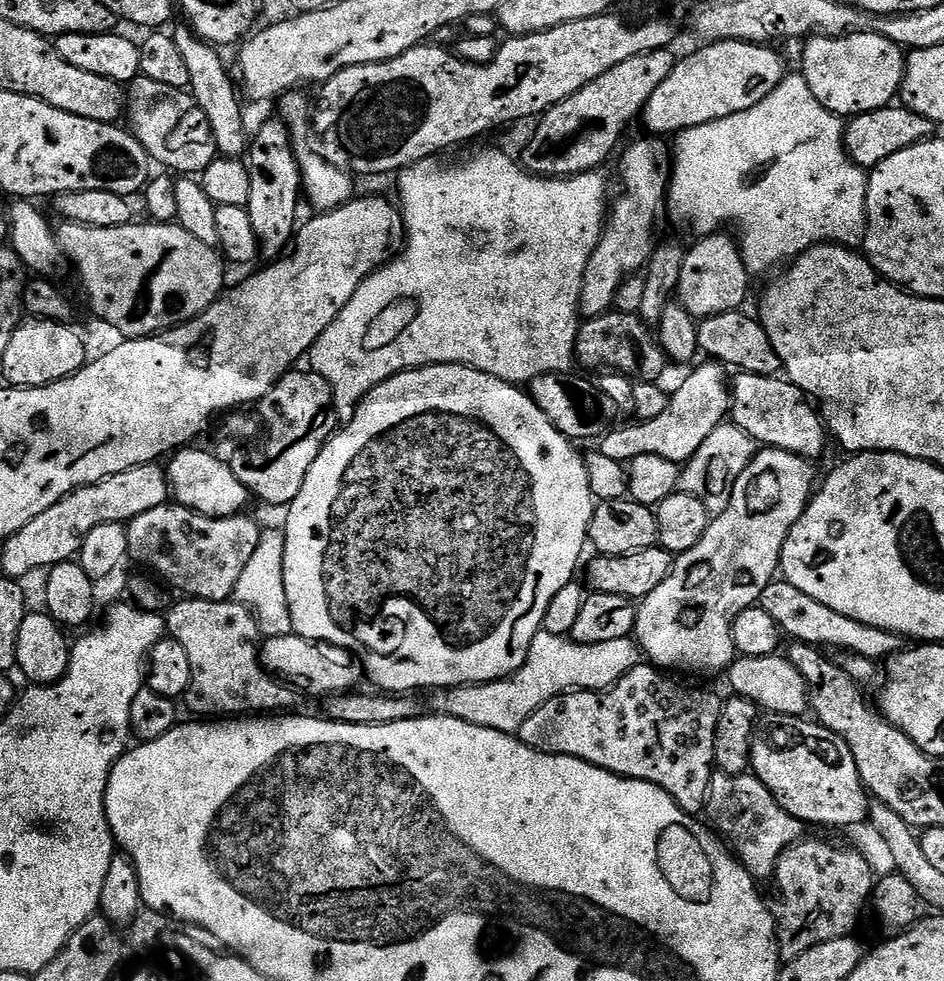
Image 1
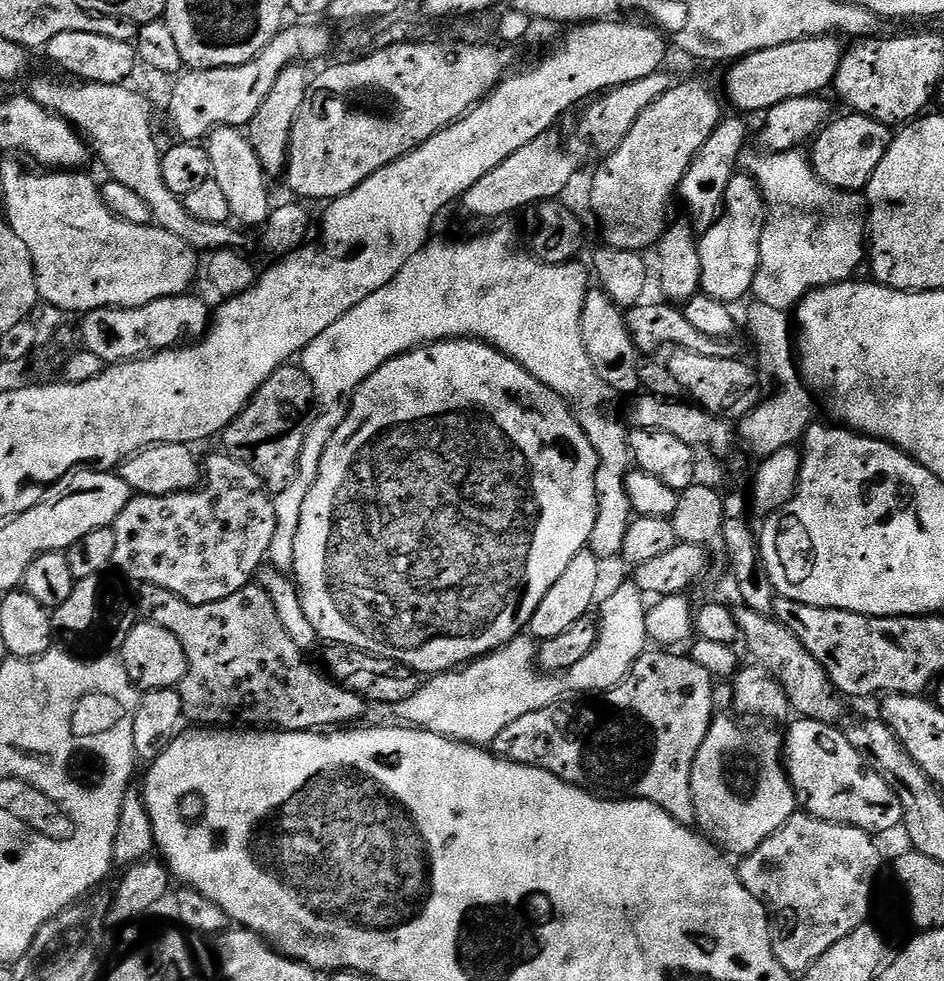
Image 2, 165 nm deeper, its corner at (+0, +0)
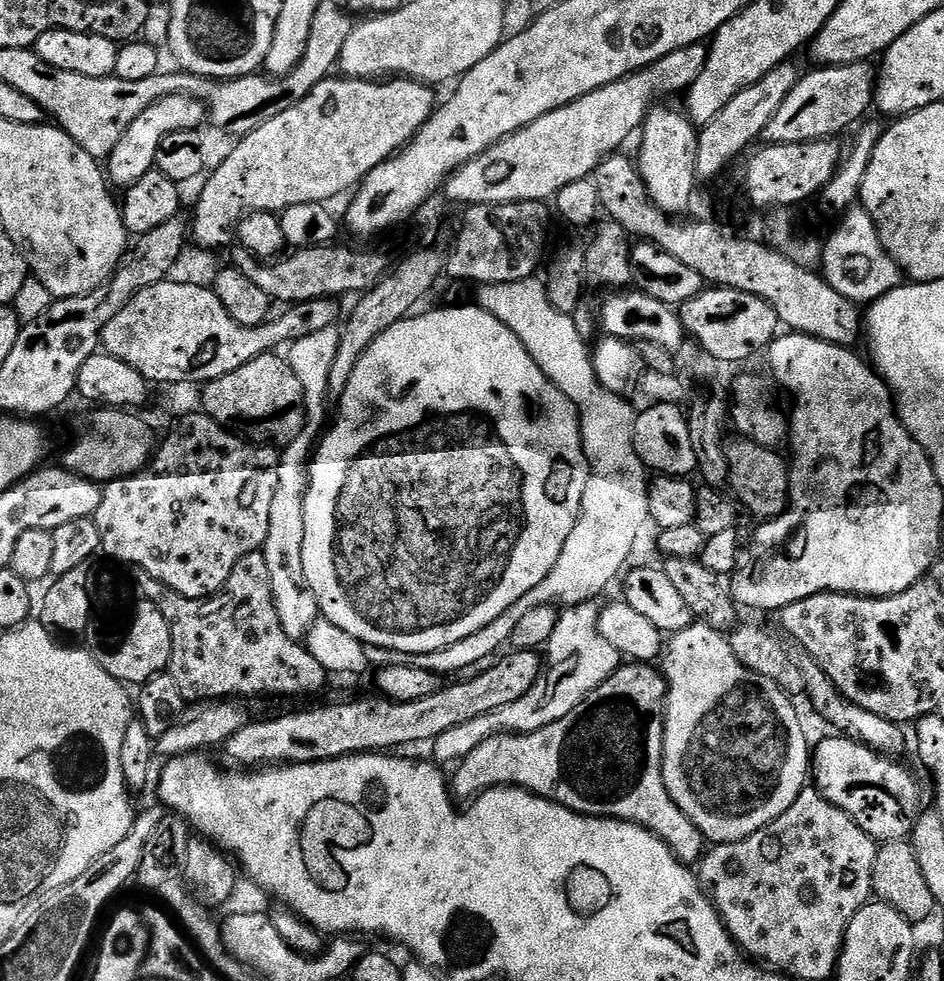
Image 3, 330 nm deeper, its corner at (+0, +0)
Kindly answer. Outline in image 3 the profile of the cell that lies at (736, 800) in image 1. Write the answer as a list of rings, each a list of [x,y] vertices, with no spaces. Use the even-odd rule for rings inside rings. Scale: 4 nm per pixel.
[[[693,622],[690,627],[675,633],[667,645],[662,656],[662,671],[668,682],[668,699],[664,703],[664,761],[662,762],[662,774],[664,785],[670,794],[670,798],[690,818],[694,826],[704,835],[705,841],[713,845],[729,844],[735,840],[745,840],[750,834],[767,828],[774,823],[798,798],[798,794],[810,780],[810,744],[808,748],[808,736],[804,733],[804,724],[796,713],[796,708],[791,704],[789,693],[779,688],[772,680],[762,678],[756,672],[751,672],[738,658],[732,649],[732,641],[725,633],[715,632],[708,624]]]

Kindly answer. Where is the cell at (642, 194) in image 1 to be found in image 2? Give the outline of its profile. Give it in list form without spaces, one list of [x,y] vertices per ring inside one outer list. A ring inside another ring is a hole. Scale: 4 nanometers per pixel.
[[[688,80],[685,84],[673,83],[672,88],[662,98],[658,98],[630,126],[630,134],[622,138],[622,146],[607,153],[604,160],[596,168],[592,176],[592,185],[588,188],[588,200],[592,203],[592,212],[600,219],[604,227],[603,243],[622,251],[643,253],[644,248],[656,246],[663,238],[665,229],[670,224],[668,203],[677,195],[686,170],[690,170],[690,162],[698,150],[702,150],[702,142],[714,134],[720,125],[720,100],[712,93],[712,88],[704,80]]]

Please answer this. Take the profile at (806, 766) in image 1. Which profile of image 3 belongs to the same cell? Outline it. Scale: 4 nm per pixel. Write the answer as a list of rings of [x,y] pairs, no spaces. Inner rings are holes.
[[[832,734],[829,740],[815,745],[810,756],[810,772],[814,777],[814,786],[838,810],[850,814],[866,834],[870,834],[877,842],[885,840],[902,840],[912,835],[912,828],[918,822],[922,809],[925,807],[924,796],[920,793],[920,784],[895,759],[881,756],[873,748],[867,748],[856,740],[848,739],[843,734]]]

